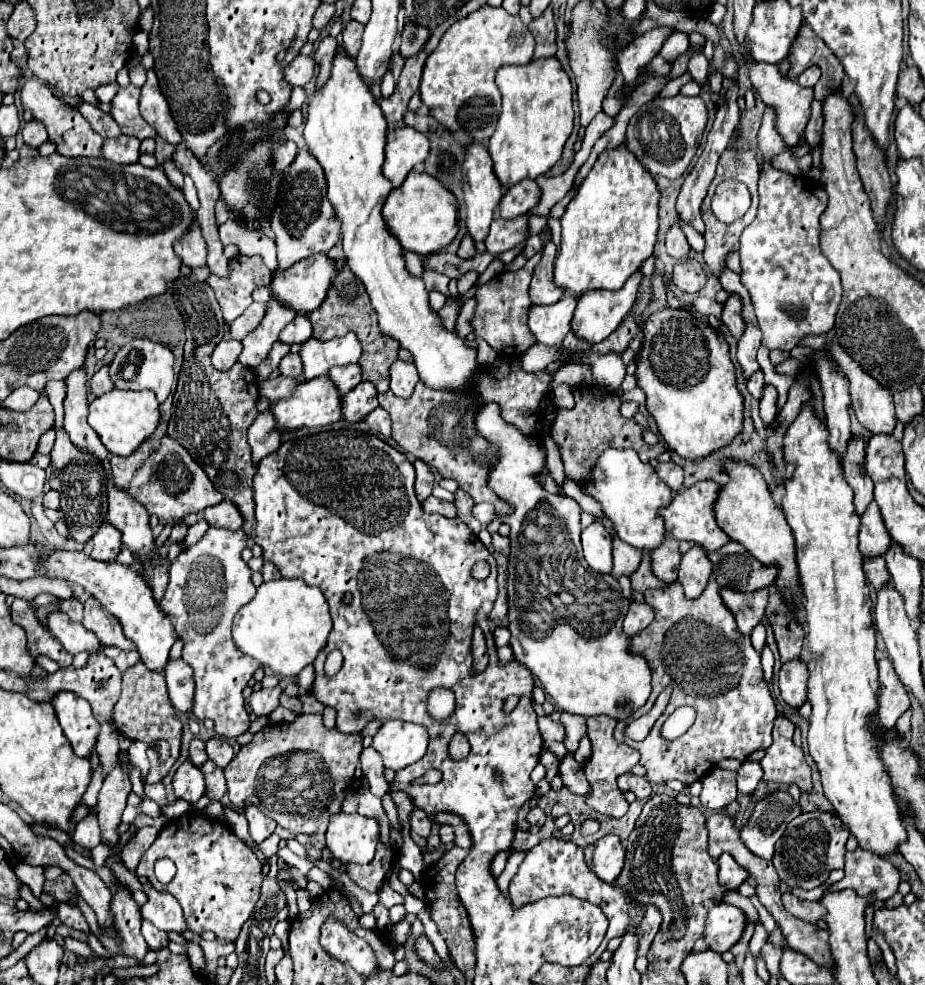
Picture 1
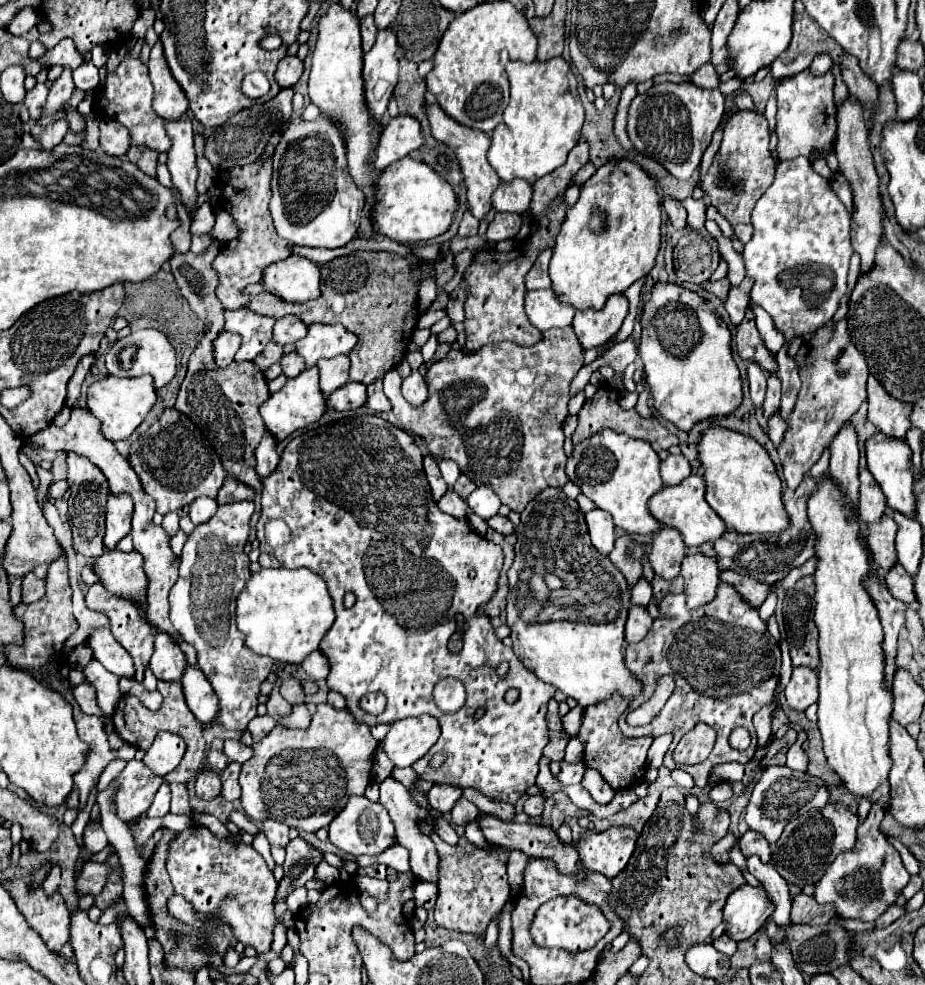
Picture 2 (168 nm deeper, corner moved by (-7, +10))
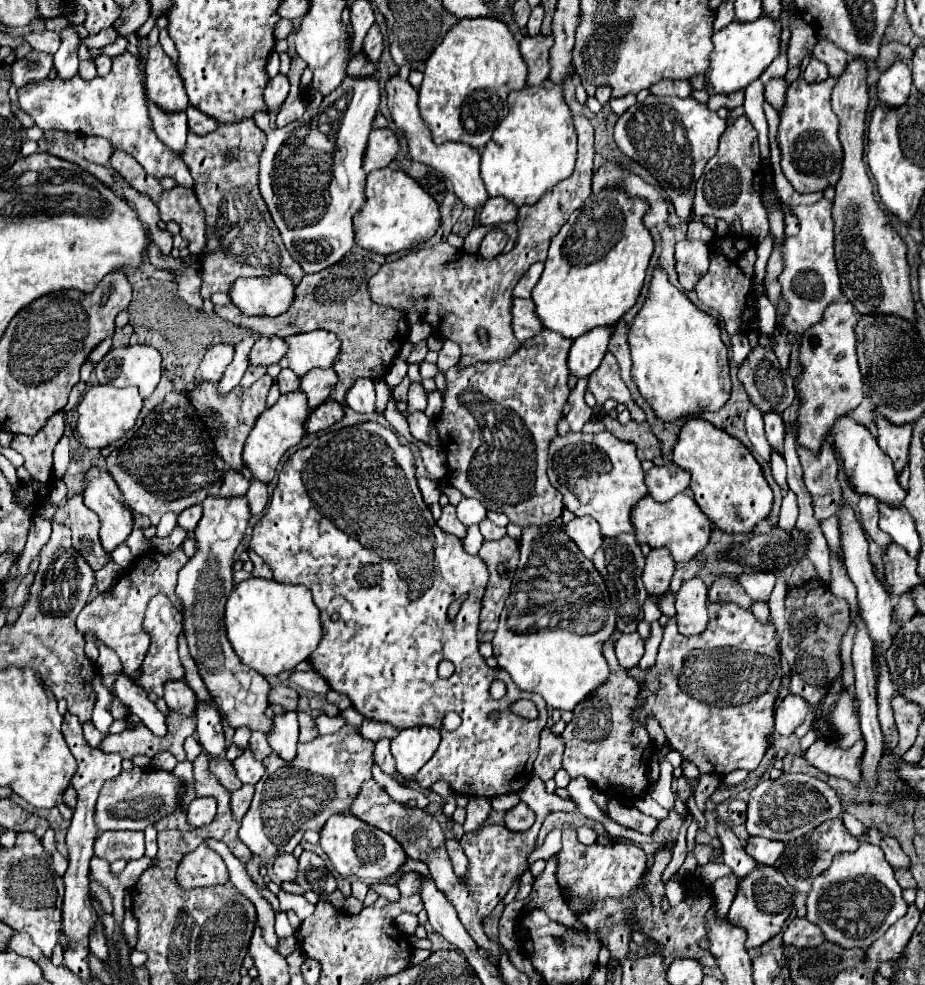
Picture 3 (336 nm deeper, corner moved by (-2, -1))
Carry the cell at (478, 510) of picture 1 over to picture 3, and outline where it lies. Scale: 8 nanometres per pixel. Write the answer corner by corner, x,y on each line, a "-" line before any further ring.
462,498
456,508
458,508
458,518
460,518
460,522
466,524
466,526
478,524
480,520
486,518
486,508
484,508
484,504
480,504
478,500

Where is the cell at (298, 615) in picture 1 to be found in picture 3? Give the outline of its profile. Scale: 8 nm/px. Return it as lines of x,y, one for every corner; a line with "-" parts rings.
248,578
234,586
224,612
226,634
238,658
262,676
278,676
304,662
318,646
322,626
312,594
304,586

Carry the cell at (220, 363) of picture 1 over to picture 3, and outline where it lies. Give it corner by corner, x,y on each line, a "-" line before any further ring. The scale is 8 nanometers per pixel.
228,344
212,346
204,354
204,358
198,366
200,378
206,382
218,382
226,370
226,366
232,362
232,356
234,356
234,346
228,346

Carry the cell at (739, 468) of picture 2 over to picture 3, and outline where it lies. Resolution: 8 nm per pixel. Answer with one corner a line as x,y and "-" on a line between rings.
688,418
672,448
672,462
690,472
690,488
696,504
720,530
744,534
770,514
772,490
764,480
760,464
738,438
714,424
702,418

